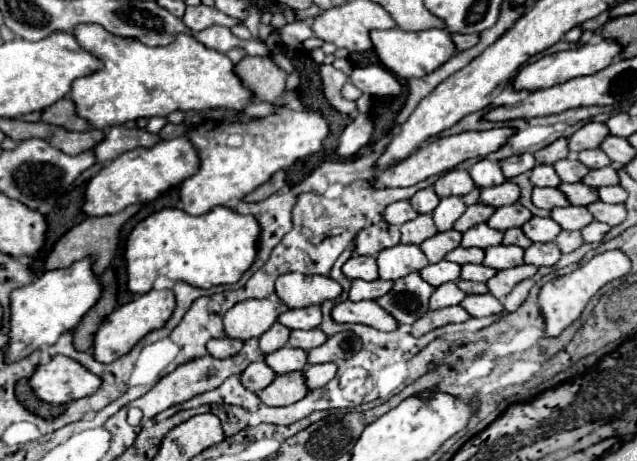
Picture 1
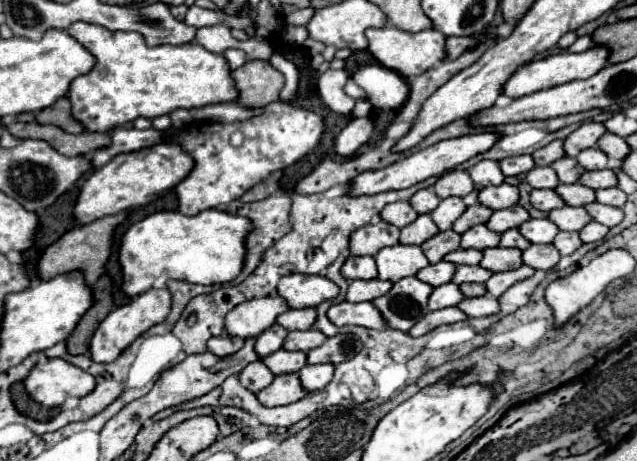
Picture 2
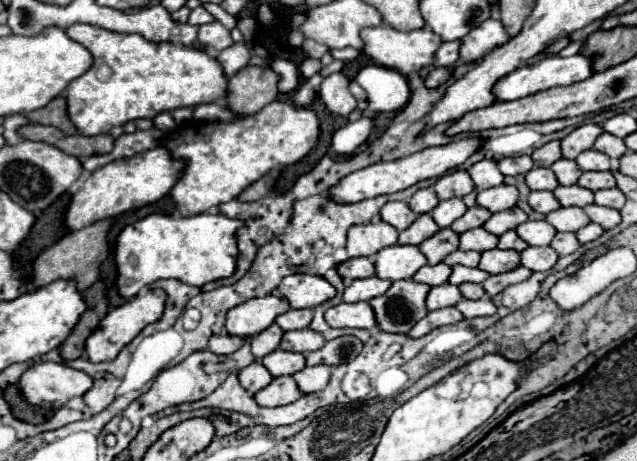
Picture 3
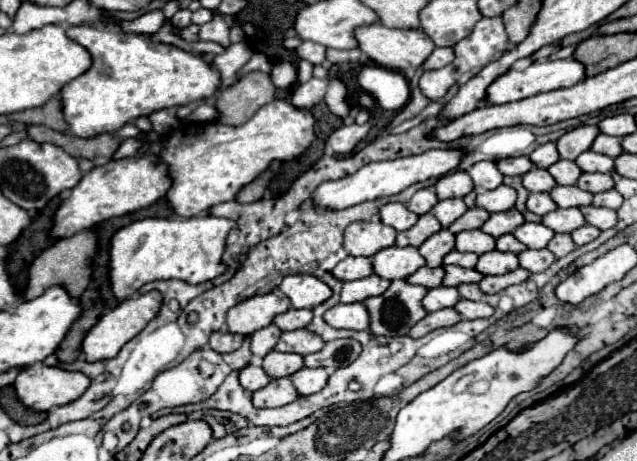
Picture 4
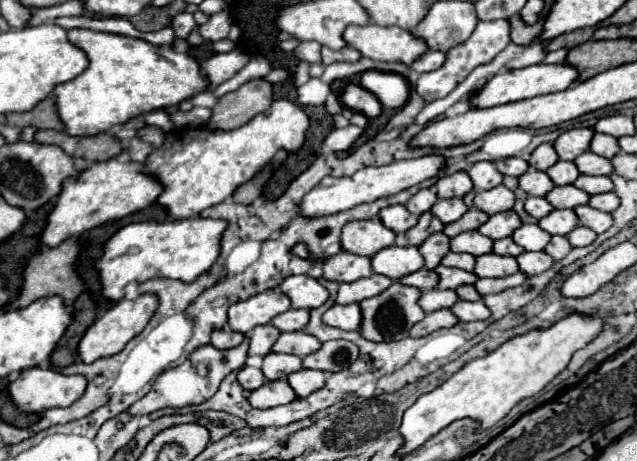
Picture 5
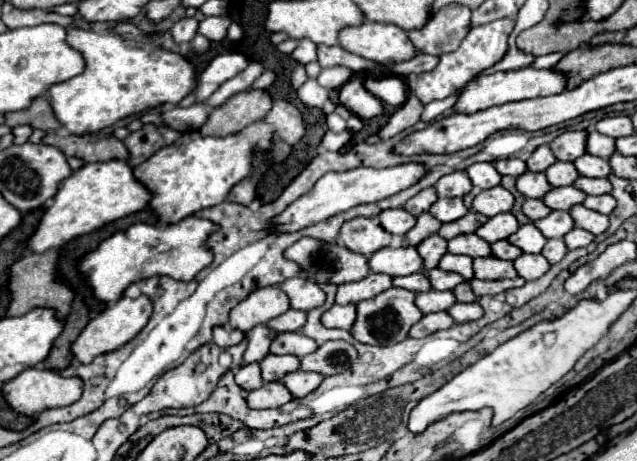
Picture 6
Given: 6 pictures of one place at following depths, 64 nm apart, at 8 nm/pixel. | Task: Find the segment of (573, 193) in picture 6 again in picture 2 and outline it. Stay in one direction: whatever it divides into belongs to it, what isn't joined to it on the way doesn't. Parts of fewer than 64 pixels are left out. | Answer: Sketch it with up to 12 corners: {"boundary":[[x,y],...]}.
{"boundary":[[558,184],[568,206],[586,206],[596,200],[594,190],[578,184]]}

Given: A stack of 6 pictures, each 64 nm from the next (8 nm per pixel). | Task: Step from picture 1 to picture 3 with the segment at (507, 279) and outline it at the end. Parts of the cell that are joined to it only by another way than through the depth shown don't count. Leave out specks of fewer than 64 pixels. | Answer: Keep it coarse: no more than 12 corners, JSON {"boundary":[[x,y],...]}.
{"boundary":[[524,266],[512,272],[488,276],[482,286],[488,296],[530,278]]}

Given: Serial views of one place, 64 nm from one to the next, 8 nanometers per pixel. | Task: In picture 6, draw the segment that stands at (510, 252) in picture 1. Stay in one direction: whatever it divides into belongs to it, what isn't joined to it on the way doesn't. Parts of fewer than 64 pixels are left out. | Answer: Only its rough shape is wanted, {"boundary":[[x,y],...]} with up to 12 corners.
{"boundary":[[474,260],[474,278],[516,278],[510,260]]}

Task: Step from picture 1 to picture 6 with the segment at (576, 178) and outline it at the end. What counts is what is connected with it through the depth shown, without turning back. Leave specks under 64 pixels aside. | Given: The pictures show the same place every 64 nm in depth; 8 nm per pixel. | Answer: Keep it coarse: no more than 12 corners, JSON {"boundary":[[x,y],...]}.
{"boundary":[[556,162],[544,174],[554,188],[578,178],[572,162]]}

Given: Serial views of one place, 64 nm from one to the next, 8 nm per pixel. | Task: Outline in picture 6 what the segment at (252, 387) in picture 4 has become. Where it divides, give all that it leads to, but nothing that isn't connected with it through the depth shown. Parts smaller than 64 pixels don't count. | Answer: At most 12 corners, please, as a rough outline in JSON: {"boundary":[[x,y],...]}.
{"boundary":[[258,364],[234,370],[234,380],[244,390],[264,384]]}

